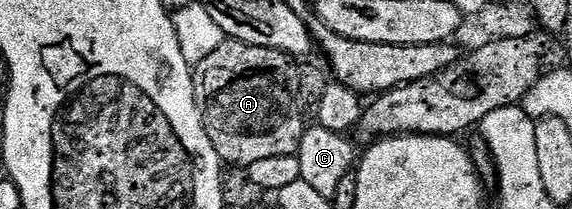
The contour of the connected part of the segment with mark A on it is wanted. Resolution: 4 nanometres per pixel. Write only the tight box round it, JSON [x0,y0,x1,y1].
[192,39,306,167]

